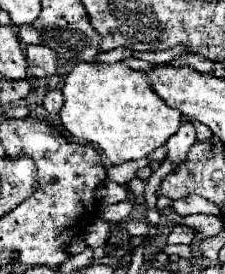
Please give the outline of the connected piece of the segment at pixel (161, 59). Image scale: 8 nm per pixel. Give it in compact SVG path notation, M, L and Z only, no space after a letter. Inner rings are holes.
M177 45L173 49L167 51L135 52L133 56L149 63L170 63L176 56L182 55L185 50L183 45Z

